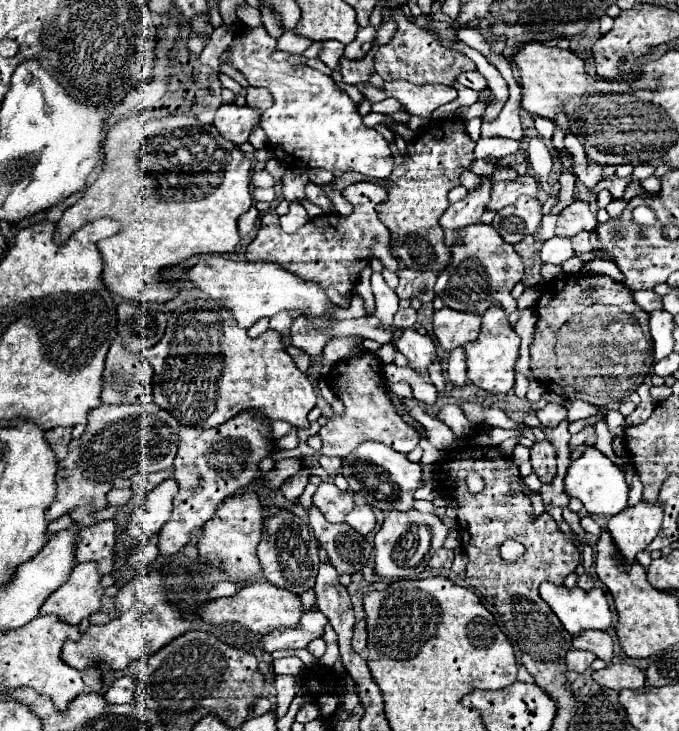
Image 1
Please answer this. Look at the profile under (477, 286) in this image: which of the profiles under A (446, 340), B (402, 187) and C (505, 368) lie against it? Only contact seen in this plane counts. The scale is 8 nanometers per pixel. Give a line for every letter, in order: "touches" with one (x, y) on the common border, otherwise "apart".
A: touches (463, 311)
B: touches (447, 264)
C: touches (499, 305)

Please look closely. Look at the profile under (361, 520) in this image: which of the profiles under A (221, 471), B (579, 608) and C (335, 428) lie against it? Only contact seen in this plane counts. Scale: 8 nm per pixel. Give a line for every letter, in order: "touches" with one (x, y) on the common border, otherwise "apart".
A: apart
B: apart
C: apart

